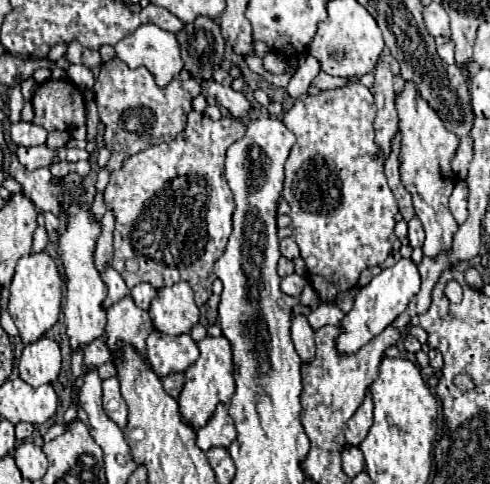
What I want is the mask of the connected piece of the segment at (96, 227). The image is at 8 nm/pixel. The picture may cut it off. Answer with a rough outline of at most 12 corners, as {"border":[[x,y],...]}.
{"border":[[67,209],[59,255],[71,347],[103,337],[107,287],[93,265],[101,225]]}

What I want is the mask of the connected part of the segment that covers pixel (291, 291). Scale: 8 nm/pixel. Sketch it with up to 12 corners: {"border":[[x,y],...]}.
{"border":[[297,273],[281,279],[281,291],[299,297],[305,279]]}

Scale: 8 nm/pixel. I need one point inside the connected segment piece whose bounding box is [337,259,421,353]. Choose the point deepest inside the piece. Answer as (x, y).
(379, 303)

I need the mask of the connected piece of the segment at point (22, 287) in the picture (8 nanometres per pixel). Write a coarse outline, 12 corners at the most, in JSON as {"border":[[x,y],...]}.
{"border":[[47,253],[17,261],[9,313],[33,343],[61,313],[63,279]]}

